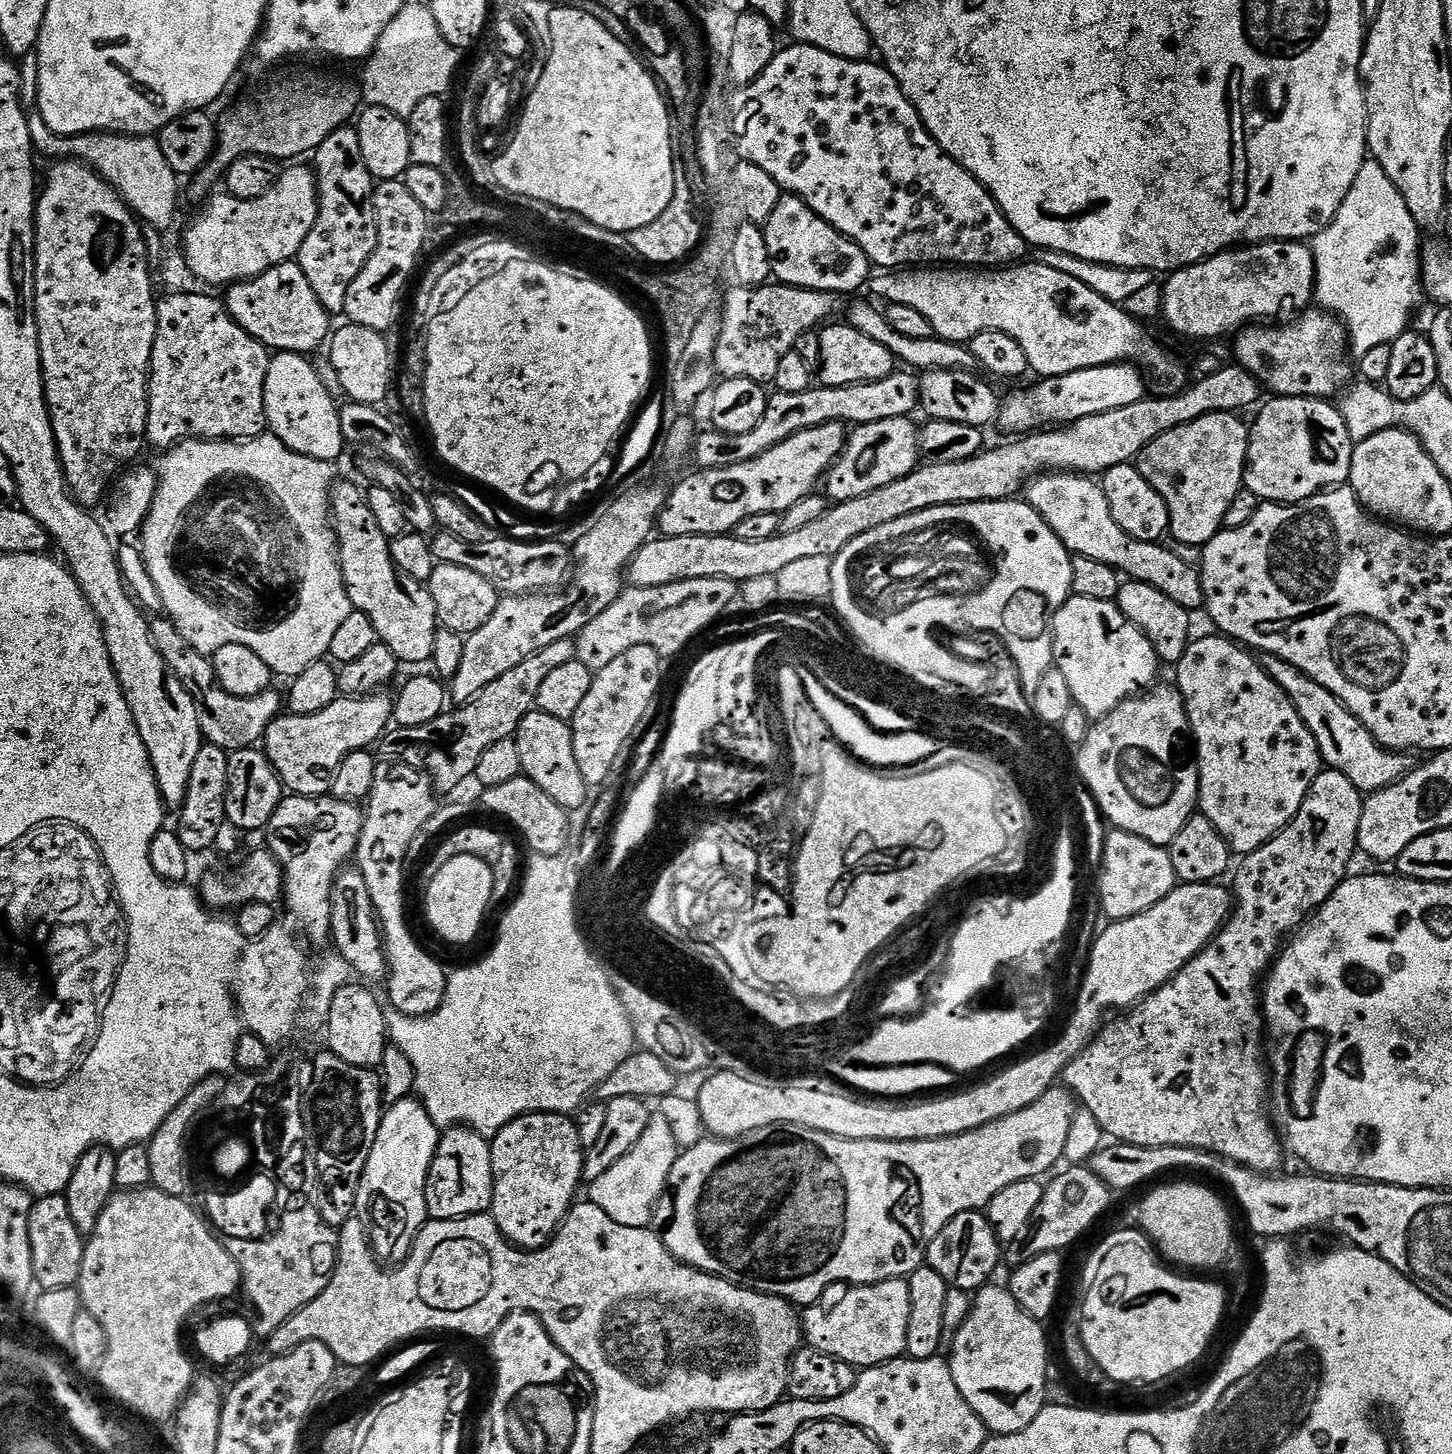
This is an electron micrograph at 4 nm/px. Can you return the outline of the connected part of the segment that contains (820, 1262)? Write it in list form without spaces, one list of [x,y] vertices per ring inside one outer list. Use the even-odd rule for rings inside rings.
[[[1053,1086],[1046,1094],[1042,1094],[1042,1098],[1038,1098],[1038,1102],[1022,1110],[998,1118],[981,1128],[937,1140],[911,1140],[910,1142],[847,1140],[838,1138],[834,1134],[822,1134],[818,1130],[797,1124],[762,1126],[758,1130],[750,1130],[750,1134],[742,1134],[729,1140],[705,1138],[697,1142],[693,1148],[683,1149],[676,1157],[674,1170],[670,1170],[668,1186],[654,1209],[654,1228],[659,1232],[666,1250],[670,1250],[670,1254],[674,1254],[674,1258],[678,1258],[682,1263],[708,1272],[711,1276],[720,1276],[724,1280],[729,1280],[731,1284],[739,1284],[742,1288],[752,1288],[756,1292],[781,1296],[784,1300],[789,1300],[793,1306],[817,1303],[821,1299],[820,1295],[831,1284],[859,1286],[887,1280],[903,1280],[911,1276],[914,1270],[925,1267],[930,1242],[958,1214],[987,1209],[994,1194],[1006,1190],[1006,1186],[1014,1186],[1014,1182],[1043,1177],[1043,1172],[1051,1173],[1053,1171],[1051,1168],[1064,1160],[1066,1138],[1070,1138],[1070,1126],[1074,1122],[1077,1111],[1076,1097],[1063,1086]]]

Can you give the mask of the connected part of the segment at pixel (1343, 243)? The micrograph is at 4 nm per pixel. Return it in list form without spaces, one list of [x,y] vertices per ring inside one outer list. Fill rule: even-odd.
[[[1365,159],[1358,178],[1350,186],[1350,194],[1342,202],[1334,222],[1312,237],[1310,247],[1316,263],[1316,291],[1314,300],[1323,311],[1331,312],[1347,328],[1350,337],[1350,352],[1359,358],[1374,346],[1391,344],[1402,333],[1409,331],[1408,319],[1416,304],[1416,295],[1422,292],[1422,230],[1410,214],[1410,206],[1398,194],[1394,182],[1386,178],[1386,170],[1377,160]]]

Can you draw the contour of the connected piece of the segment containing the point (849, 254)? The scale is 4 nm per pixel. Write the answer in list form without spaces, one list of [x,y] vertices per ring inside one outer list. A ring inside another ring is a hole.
[[[791,194],[781,195],[774,214],[762,225],[766,250],[770,250],[773,277],[791,288],[809,288],[815,292],[856,292],[870,280],[866,254],[850,238],[846,238],[830,222],[826,222],[806,202]]]

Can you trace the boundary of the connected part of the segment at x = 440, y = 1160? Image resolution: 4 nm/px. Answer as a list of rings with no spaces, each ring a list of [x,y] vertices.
[[[457,1126],[455,1128],[447,1129],[441,1135],[438,1142],[438,1150],[432,1159],[432,1165],[428,1171],[428,1185],[426,1186],[426,1206],[428,1207],[428,1215],[434,1220],[457,1220],[463,1216],[479,1216],[487,1213],[492,1207],[492,1146],[485,1137],[478,1135],[473,1128],[466,1128]]]

